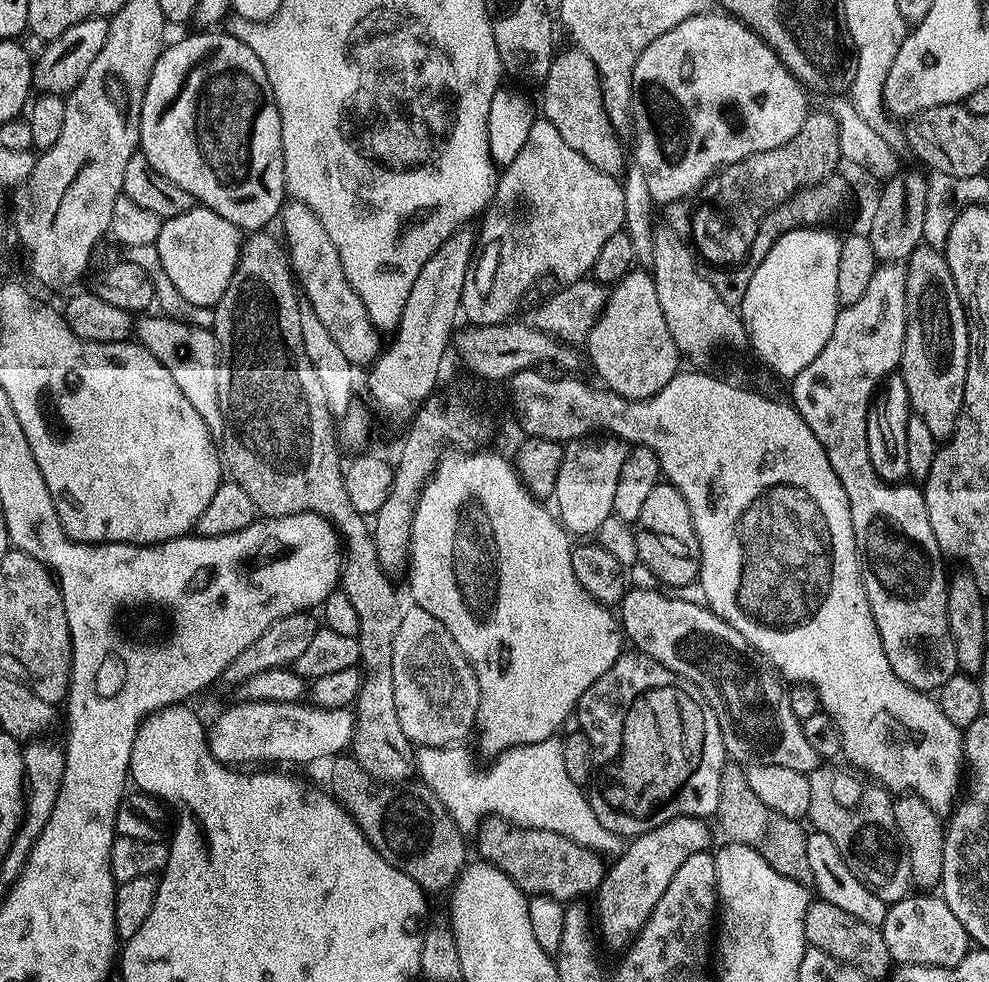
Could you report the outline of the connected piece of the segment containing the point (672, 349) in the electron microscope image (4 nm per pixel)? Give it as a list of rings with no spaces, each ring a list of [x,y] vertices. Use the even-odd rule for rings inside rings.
[[[629,270],[611,285],[604,311],[586,341],[588,356],[604,379],[603,387],[627,400],[645,400],[658,394],[682,368],[682,357],[674,338],[670,338],[651,271],[637,271]]]

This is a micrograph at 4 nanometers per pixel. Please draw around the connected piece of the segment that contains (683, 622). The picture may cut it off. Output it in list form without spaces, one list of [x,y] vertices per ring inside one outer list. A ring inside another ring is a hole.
[[[629,587],[618,605],[618,623],[623,635],[633,640],[635,647],[654,658],[662,666],[674,670],[674,674],[685,676],[706,698],[714,718],[718,718],[718,730],[722,734],[724,751],[735,763],[741,766],[750,764],[773,764],[786,766],[789,770],[802,773],[813,772],[821,767],[822,761],[818,750],[806,742],[802,721],[790,710],[790,702],[785,695],[786,688],[779,672],[772,663],[760,653],[734,626],[730,626],[721,616],[714,614],[704,604],[695,604],[679,600],[659,587]]]

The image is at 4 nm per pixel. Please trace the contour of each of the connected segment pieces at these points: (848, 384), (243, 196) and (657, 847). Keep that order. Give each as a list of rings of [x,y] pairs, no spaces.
[[[884,262],[874,270],[874,278],[870,278],[870,286],[866,286],[866,291],[862,293],[862,298],[853,304],[845,304],[836,313],[834,322],[834,334],[830,334],[830,342],[822,346],[822,354],[806,366],[797,376],[791,377],[792,397],[790,403],[792,407],[802,414],[806,426],[814,430],[814,438],[822,442],[822,450],[830,458],[830,466],[834,466],[834,474],[838,474],[838,482],[842,482],[842,490],[846,490],[846,498],[850,502],[850,518],[854,526],[854,538],[856,539],[856,555],[860,558],[860,577],[866,590],[866,598],[870,602],[870,610],[874,614],[874,622],[878,626],[878,634],[882,638],[882,650],[886,650],[886,658],[890,661],[890,667],[894,669],[894,674],[902,678],[912,688],[919,692],[935,693],[942,687],[951,676],[958,672],[958,654],[954,650],[954,642],[950,638],[950,630],[946,622],[946,594],[948,593],[948,576],[944,572],[944,560],[938,538],[934,538],[934,530],[930,526],[930,514],[926,514],[926,502],[924,493],[915,483],[912,482],[889,482],[878,478],[874,466],[870,462],[870,450],[868,449],[868,409],[872,406],[872,398],[876,395],[885,376],[893,375],[900,367],[902,358],[902,346],[904,345],[904,335],[906,334],[906,274],[907,267],[900,262]]]
[[[196,30],[193,36],[188,36],[185,40],[180,40],[177,44],[169,43],[164,51],[160,53],[158,62],[154,62],[154,70],[150,74],[150,82],[146,86],[146,94],[142,98],[142,114],[140,115],[140,146],[139,151],[146,154],[146,158],[150,158],[150,166],[154,166],[154,170],[158,170],[158,174],[166,174],[166,178],[170,178],[170,182],[182,186],[182,190],[191,194],[193,201],[197,205],[210,209],[214,214],[221,215],[226,221],[232,223],[234,227],[243,230],[245,233],[251,234],[269,227],[268,223],[275,221],[280,215],[281,208],[286,203],[286,185],[284,183],[284,151],[282,150],[282,122],[278,114],[278,106],[274,98],[274,90],[270,86],[270,78],[266,78],[266,70],[262,66],[262,62],[258,62],[258,54],[254,54],[254,50],[250,50],[250,46],[246,46],[238,38],[228,35],[224,30]]]
[[[699,816],[674,818],[635,837],[629,843],[632,845],[629,848],[627,845],[613,859],[617,860],[607,865],[604,881],[594,893],[594,916],[600,919],[600,936],[606,947],[624,950],[635,940],[640,928],[648,921],[648,915],[658,904],[658,898],[662,898],[666,886],[670,886],[670,878],[678,874],[678,866],[682,866],[682,862],[686,862],[692,852],[703,852],[709,847],[712,832],[708,824],[707,819]]]

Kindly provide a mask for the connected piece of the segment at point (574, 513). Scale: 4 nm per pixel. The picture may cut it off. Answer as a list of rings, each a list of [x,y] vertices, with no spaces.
[[[589,434],[587,436],[580,436],[577,440],[569,440],[563,445],[564,453],[562,454],[562,462],[558,466],[558,478],[556,479],[556,490],[554,493],[554,512],[558,517],[561,524],[568,533],[576,538],[588,538],[591,537],[597,530],[602,526],[602,522],[606,522],[606,518],[613,515],[612,507],[614,506],[614,493],[618,487],[618,474],[622,474],[622,465],[626,462],[630,451],[630,445],[628,441],[620,439],[618,436],[613,436],[611,434]]]

